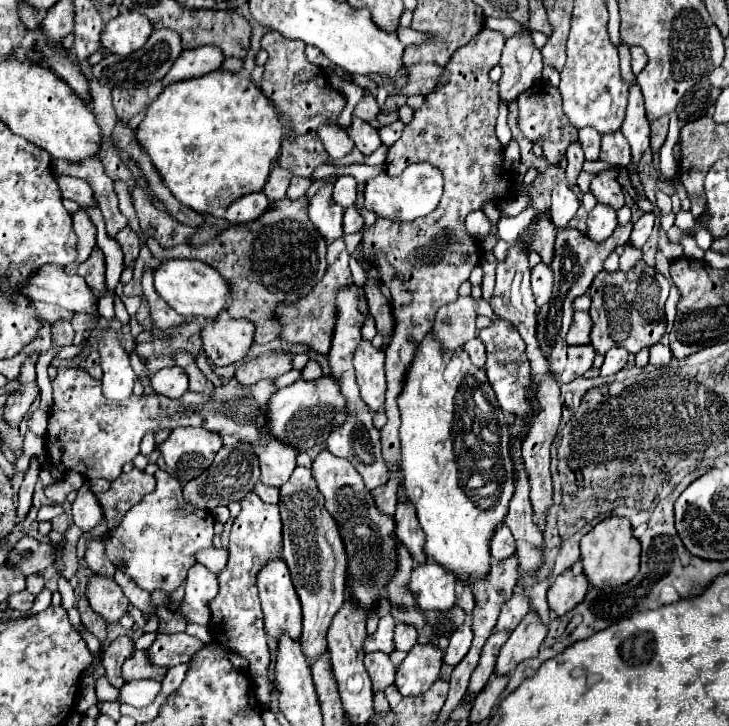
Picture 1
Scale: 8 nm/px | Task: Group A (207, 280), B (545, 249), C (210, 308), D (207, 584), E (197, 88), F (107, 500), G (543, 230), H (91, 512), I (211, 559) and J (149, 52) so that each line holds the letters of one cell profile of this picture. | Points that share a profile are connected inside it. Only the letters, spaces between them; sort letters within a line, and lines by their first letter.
A C
B G
D
E
F
H
I
J

